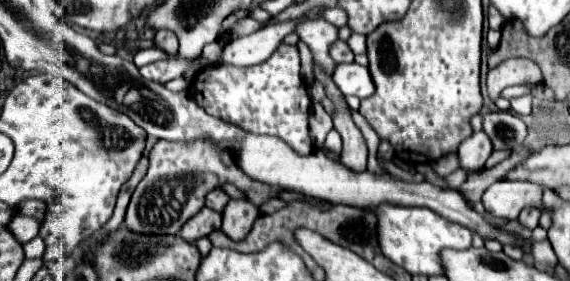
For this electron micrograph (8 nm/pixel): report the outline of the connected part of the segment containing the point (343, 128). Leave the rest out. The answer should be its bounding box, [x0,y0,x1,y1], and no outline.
[315,66,367,172]

